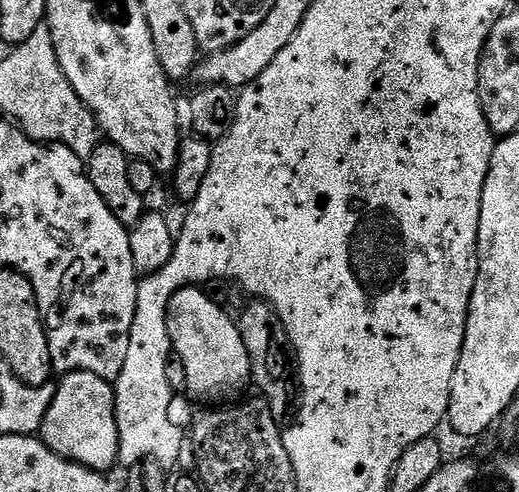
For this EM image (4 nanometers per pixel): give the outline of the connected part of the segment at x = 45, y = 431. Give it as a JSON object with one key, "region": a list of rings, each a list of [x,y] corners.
{"region":[[[78,371],[60,378],[51,407],[47,407],[47,415],[39,426],[39,436],[45,446],[60,457],[89,469],[109,471],[119,461],[117,394],[114,386],[94,373]]]}

